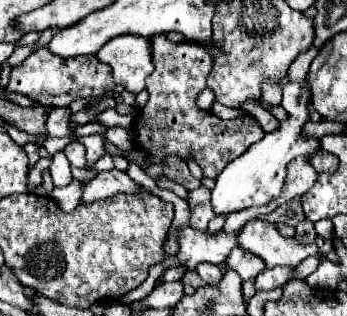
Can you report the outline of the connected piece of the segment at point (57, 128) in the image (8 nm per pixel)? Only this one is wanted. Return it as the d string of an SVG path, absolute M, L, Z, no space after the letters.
M55 107L55 109L52 109L46 123L48 136L65 137L71 135L68 127L70 115L71 110L69 107Z

